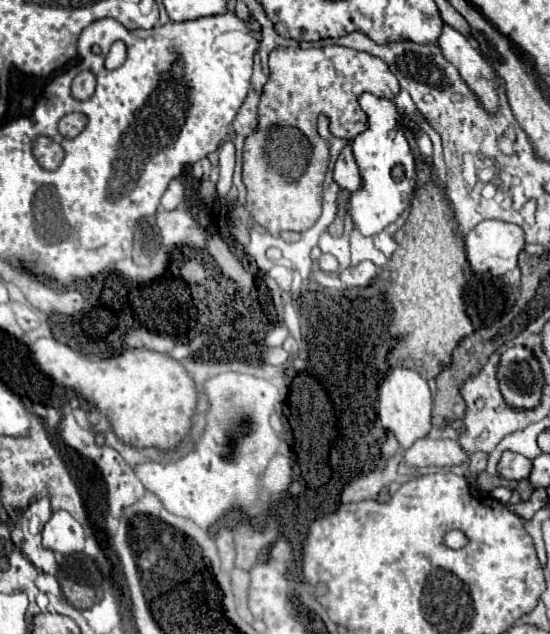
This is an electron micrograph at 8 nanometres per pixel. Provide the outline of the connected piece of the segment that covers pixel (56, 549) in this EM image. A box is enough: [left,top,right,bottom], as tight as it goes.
[43,511,85,555]

